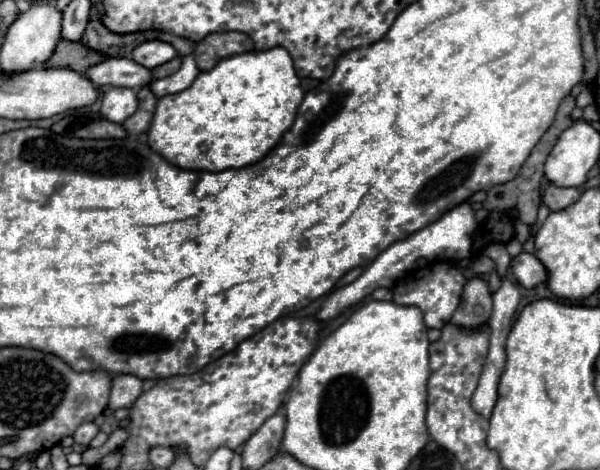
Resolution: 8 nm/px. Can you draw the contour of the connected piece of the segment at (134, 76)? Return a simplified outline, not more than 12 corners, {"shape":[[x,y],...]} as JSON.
{"shape":[[106,59],[84,73],[96,87],[142,87],[150,69]]}

